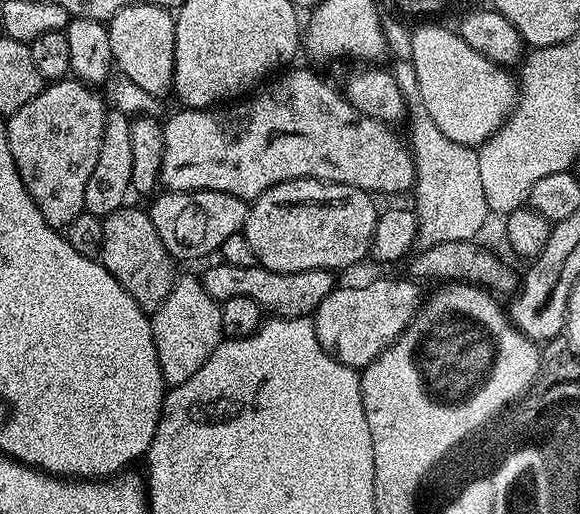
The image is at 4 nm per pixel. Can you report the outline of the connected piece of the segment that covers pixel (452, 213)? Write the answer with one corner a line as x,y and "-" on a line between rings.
403,57
391,66
394,81
401,90
402,98
405,99
407,116
406,122
411,122
411,137
409,136
409,148
415,163
415,183
413,186
413,198
416,205
415,214
418,219
418,229
415,232
414,250
428,250
437,243
453,241
474,240
484,222
489,207
482,190
481,174
478,168
478,150
474,146
457,143
449,139
447,135
434,122
432,115
426,110
425,101
421,96
420,83
417,80
416,66

